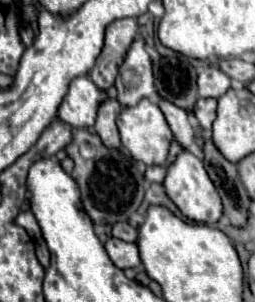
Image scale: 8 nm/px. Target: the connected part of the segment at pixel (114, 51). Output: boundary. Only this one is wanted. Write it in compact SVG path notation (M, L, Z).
M121 18L107 26L105 30L105 46L89 72L89 78L93 84L101 90L107 90L113 86L117 78L117 70L121 62L125 60L127 48L137 38L137 22L135 18Z

